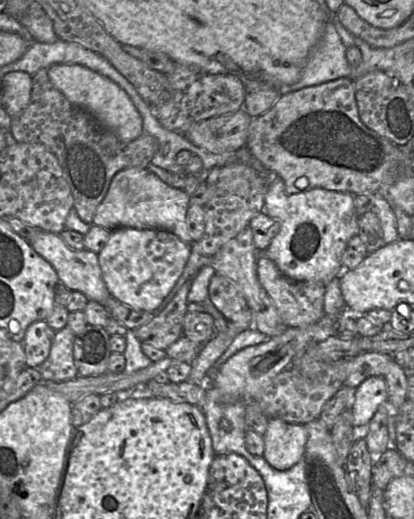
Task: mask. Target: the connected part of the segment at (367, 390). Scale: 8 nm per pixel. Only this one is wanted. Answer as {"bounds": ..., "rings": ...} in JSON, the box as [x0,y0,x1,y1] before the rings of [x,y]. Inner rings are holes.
{"bounds":[351,377,388,428],"rings":[[[385,377],[367,378],[355,389],[354,403],[351,408],[352,425],[355,428],[366,427],[382,404],[388,404]]]}

